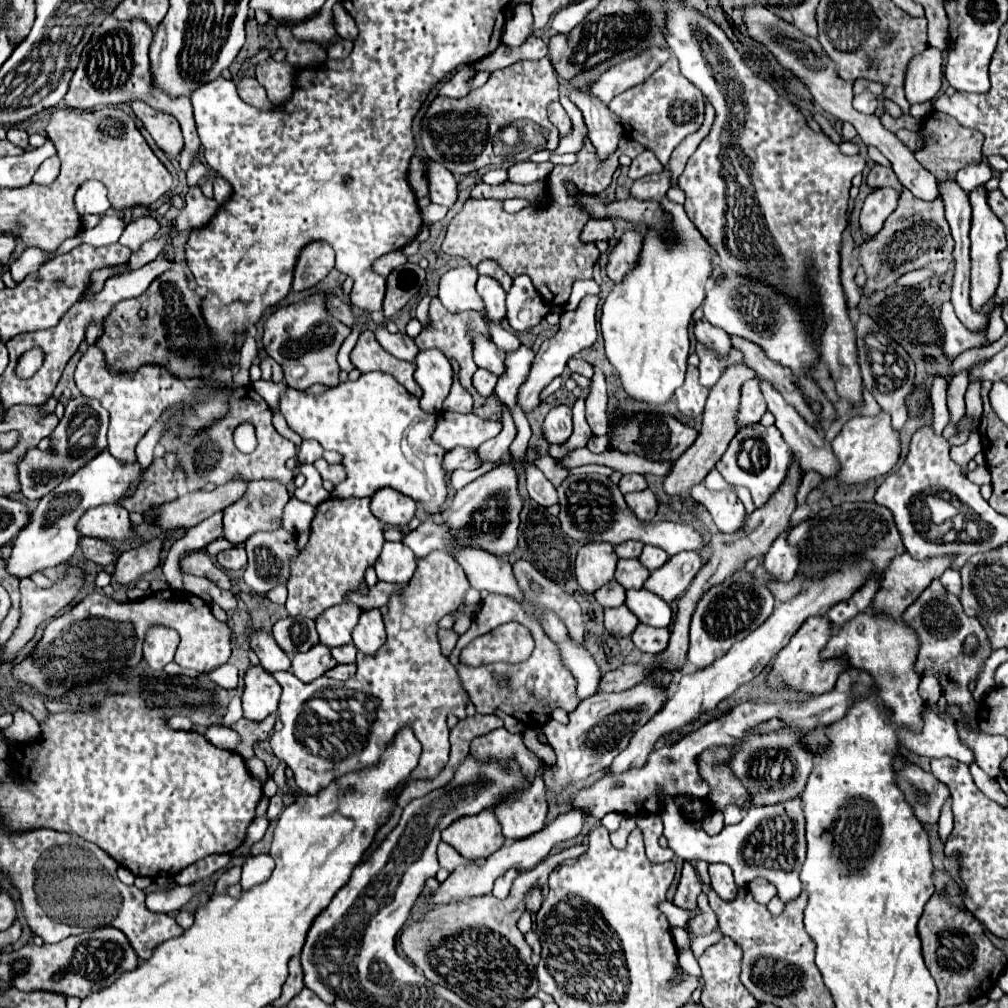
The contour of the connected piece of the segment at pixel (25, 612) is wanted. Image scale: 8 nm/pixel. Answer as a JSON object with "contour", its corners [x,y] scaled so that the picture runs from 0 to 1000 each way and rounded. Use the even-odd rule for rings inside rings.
{"contour":[[[68,563],[66,573],[64,573],[61,579],[55,579],[55,581],[51,581],[51,583],[47,583],[47,585],[37,583],[31,573],[23,573],[23,575],[21,575],[21,615],[19,615],[19,621],[17,621],[15,629],[11,631],[11,635],[1,643],[1,649],[3,649],[3,655],[5,655],[5,657],[9,657],[9,655],[13,655],[13,653],[17,651],[19,643],[23,643],[23,641],[33,633],[35,623],[37,623],[45,613],[53,613],[61,603],[64,603],[68,597],[72,597],[72,593],[76,591],[78,581],[82,579],[82,575],[78,573],[78,569],[80,569],[78,565]]]}

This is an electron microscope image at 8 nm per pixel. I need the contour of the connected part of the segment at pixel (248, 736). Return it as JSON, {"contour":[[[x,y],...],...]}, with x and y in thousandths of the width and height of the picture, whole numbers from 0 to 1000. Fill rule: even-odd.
{"contour":[[[267,708],[263,714],[259,716],[249,716],[245,712],[239,712],[237,716],[231,718],[231,722],[237,726],[239,730],[239,738],[235,742],[235,746],[247,754],[251,752],[251,738],[257,736],[257,734],[265,734],[267,728],[271,726],[271,720],[273,720],[273,714],[275,714],[275,708]]]}

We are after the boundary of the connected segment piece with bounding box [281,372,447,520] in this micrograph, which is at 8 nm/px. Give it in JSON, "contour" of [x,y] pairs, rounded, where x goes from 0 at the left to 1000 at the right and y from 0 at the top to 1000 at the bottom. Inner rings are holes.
{"contour":[[[364,369],[356,377],[344,377],[320,391],[303,391],[287,385],[279,393],[279,411],[299,435],[311,435],[322,446],[332,446],[340,452],[344,476],[332,482],[328,494],[370,492],[376,484],[386,482],[418,498],[436,516],[443,492],[443,476],[438,464],[439,444],[428,437],[432,415],[422,411],[416,405],[416,395],[408,393],[390,373]]]}

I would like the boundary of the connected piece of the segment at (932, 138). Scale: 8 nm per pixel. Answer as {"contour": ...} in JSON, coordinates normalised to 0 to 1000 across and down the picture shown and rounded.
{"contour":[[[926,111],[920,115],[912,127],[912,137],[916,139],[916,147],[908,151],[910,161],[928,173],[930,181],[934,179],[945,179],[949,169],[953,169],[961,161],[971,161],[973,159],[973,145],[975,145],[975,133],[969,129],[955,127],[943,119],[943,115],[936,111]]]}

